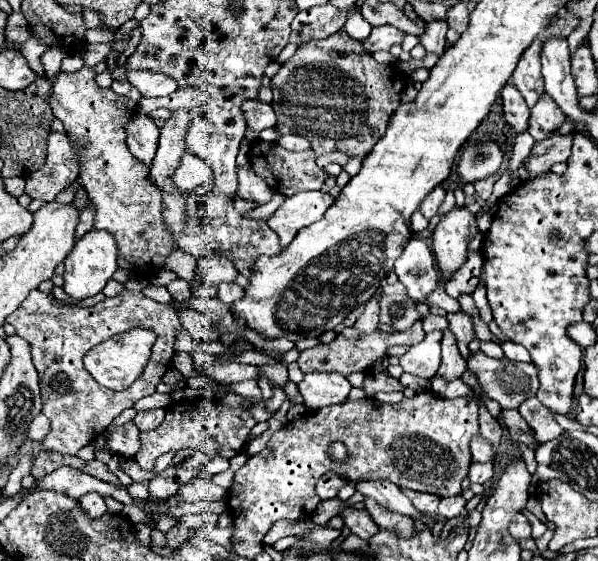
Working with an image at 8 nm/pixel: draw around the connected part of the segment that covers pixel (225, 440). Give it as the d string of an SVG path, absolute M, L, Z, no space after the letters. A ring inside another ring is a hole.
M183 400L181 404L169 406L165 420L149 432L141 432L141 448L135 454L137 464L143 470L153 470L155 460L167 450L167 452L177 452L181 448L193 448L201 450L209 456L221 456L221 458L233 458L249 438L249 430L255 426L255 420L251 414L241 412L241 410L231 410L217 406L209 400ZM167 444L167 448L165 448Z

